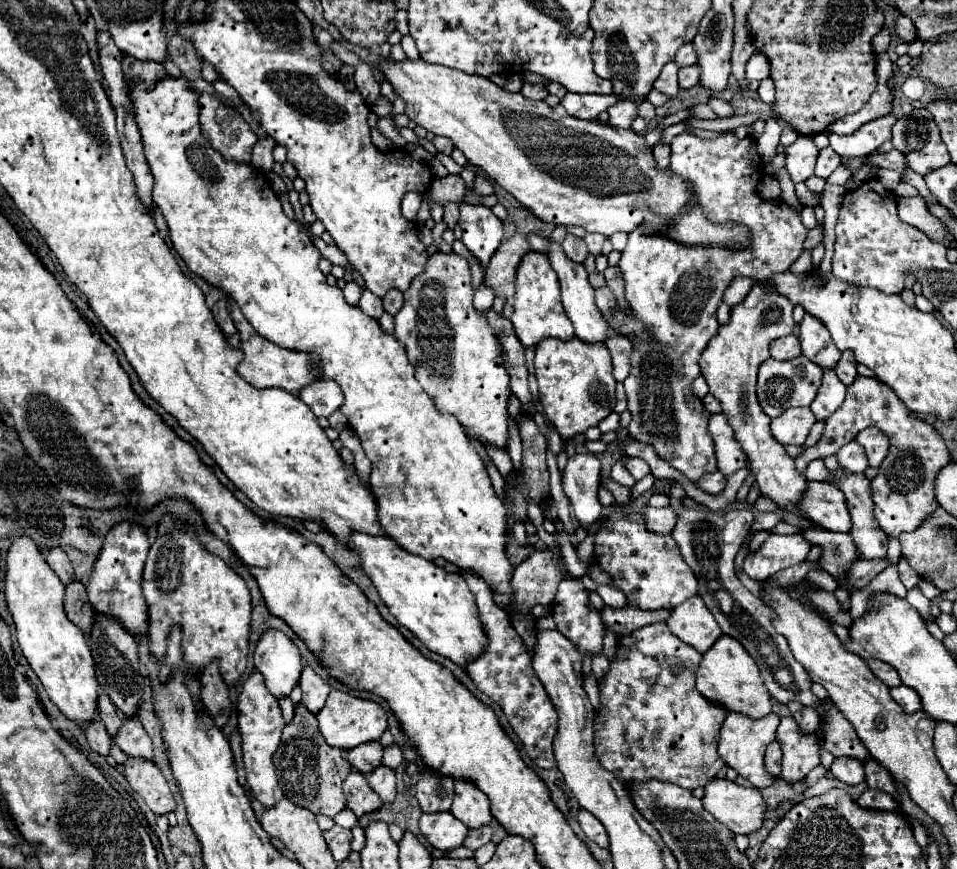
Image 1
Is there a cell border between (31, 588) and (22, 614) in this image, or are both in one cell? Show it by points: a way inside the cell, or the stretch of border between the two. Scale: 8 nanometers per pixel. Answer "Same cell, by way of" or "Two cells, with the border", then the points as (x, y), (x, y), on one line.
Same cell, by way of (30, 601)

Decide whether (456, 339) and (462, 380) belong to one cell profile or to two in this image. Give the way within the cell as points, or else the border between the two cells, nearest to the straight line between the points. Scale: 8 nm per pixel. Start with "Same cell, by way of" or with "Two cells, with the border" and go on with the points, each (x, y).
Same cell, by way of (458, 359)

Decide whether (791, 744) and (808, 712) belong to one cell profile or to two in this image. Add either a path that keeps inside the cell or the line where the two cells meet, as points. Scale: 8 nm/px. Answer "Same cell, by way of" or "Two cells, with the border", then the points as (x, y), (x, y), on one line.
Two cells, with the border (791, 715), (796, 720), (800, 733), (803, 733), (804, 735), (815, 734)

